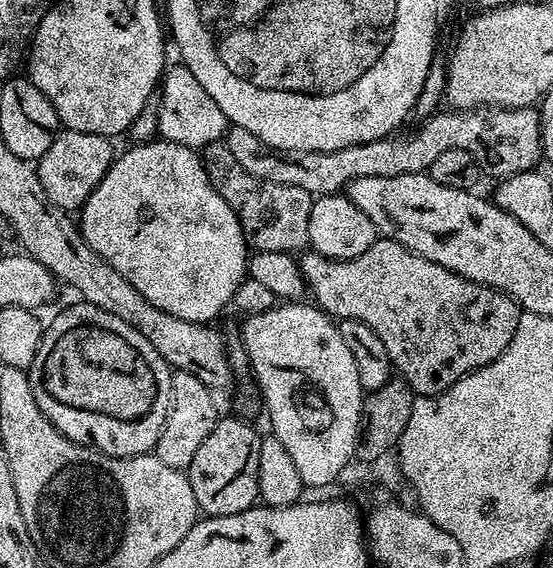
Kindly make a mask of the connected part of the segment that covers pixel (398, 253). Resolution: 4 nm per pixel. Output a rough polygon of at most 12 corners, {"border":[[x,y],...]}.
{"border":[[375,239],[310,249],[313,302],[384,341],[415,396],[505,353],[516,300]]}

